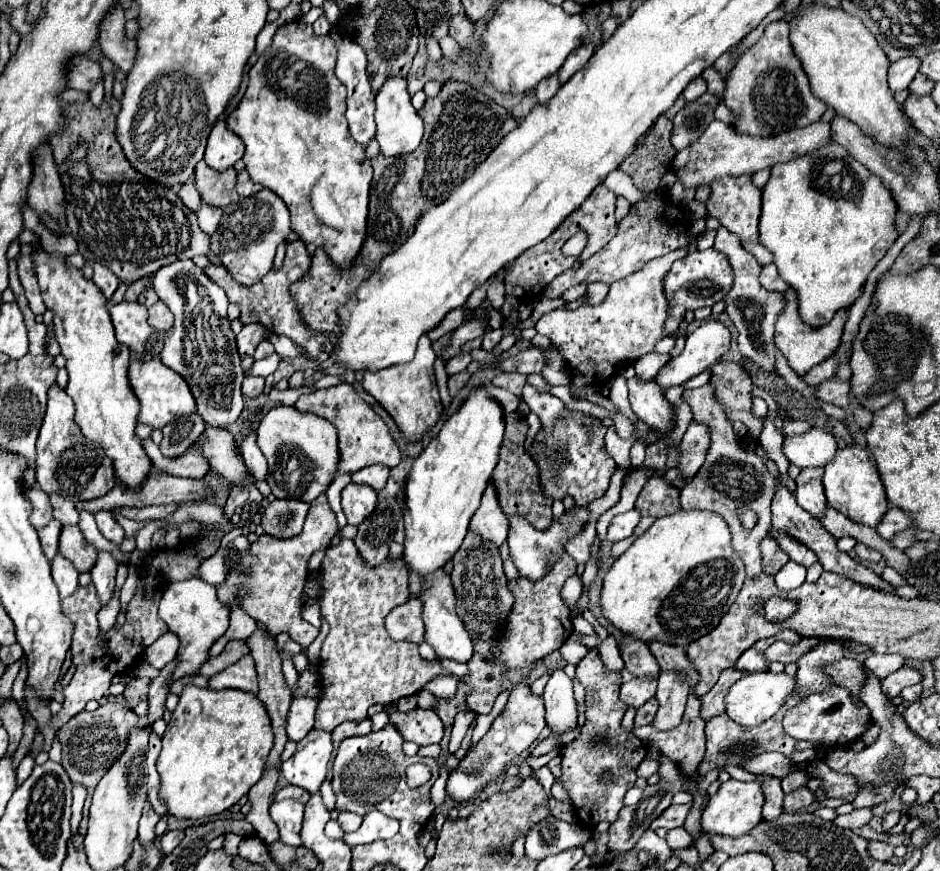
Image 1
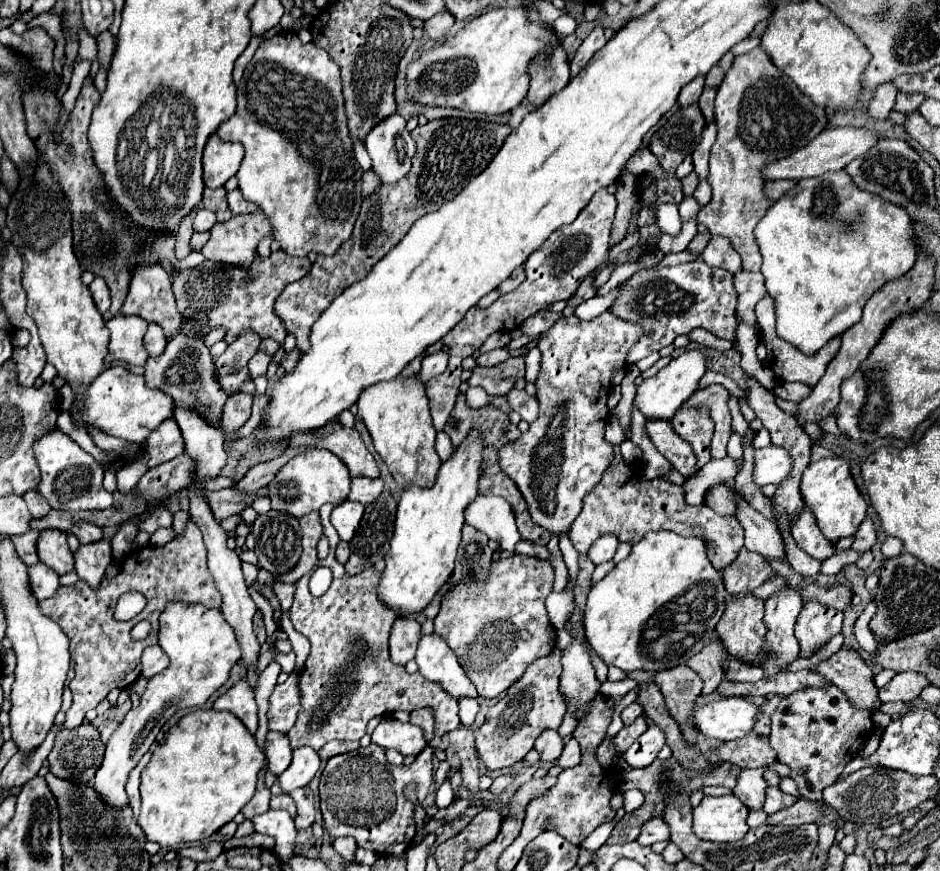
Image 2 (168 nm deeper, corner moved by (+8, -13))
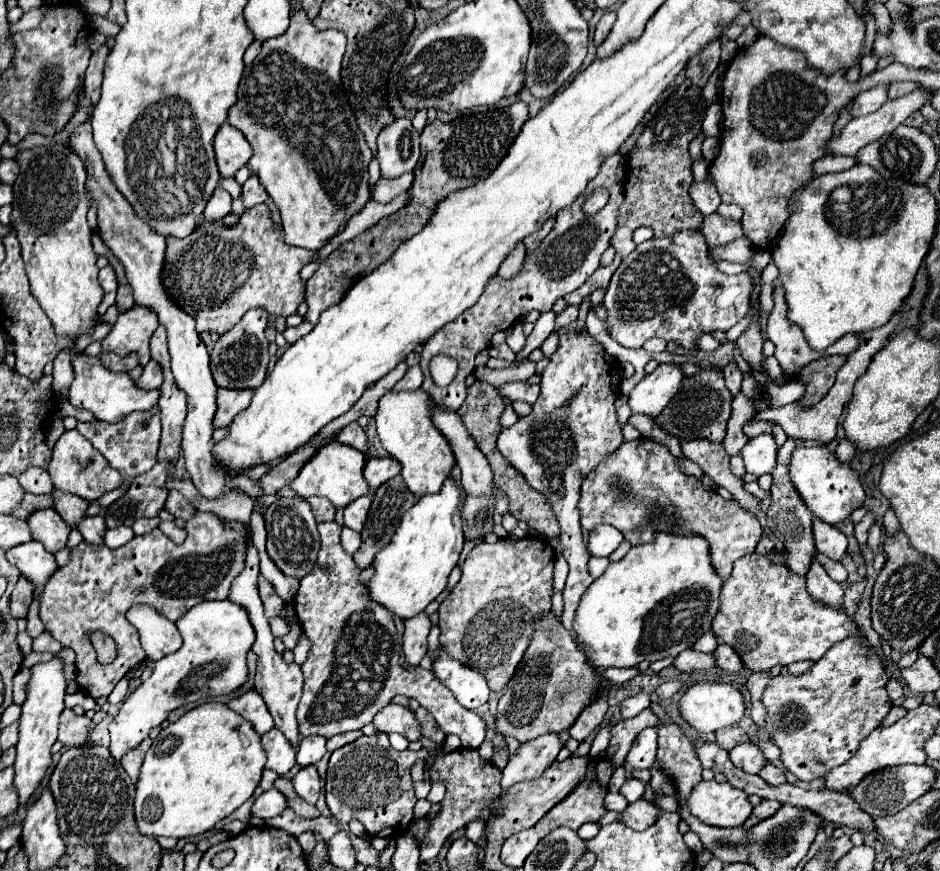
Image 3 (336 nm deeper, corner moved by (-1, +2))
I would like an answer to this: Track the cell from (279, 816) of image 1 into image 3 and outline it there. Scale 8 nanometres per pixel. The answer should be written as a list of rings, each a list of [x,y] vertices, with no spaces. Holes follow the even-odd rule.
[[[271,788],[271,790],[263,792],[263,794],[255,800],[255,804],[253,804],[253,808],[251,808],[251,814],[267,820],[267,818],[273,818],[273,816],[281,814],[285,808],[287,808],[285,796],[283,796],[281,792],[277,792],[277,788]]]

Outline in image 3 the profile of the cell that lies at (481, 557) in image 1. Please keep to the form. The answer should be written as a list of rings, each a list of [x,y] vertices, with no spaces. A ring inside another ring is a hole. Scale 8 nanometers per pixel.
[[[467,498],[463,510],[463,532],[467,542],[483,540],[493,532],[493,500],[491,498]]]

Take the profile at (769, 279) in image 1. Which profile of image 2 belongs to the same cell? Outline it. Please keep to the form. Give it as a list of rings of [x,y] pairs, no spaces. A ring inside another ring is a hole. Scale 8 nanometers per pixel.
[[[740,269],[734,275],[732,283],[734,283],[734,289],[738,293],[738,319],[740,319],[740,323],[746,323],[746,325],[754,327],[756,325],[754,307],[766,295],[764,275],[760,271],[752,273],[752,271]]]

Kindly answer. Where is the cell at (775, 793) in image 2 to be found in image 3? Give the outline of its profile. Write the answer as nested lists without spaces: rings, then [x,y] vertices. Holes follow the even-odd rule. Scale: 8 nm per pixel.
[[[767,764],[767,766],[759,772],[759,776],[761,776],[767,784],[771,784],[771,786],[781,786],[781,784],[785,784],[785,782],[787,782],[785,772],[783,772],[781,768],[773,766],[773,764]]]

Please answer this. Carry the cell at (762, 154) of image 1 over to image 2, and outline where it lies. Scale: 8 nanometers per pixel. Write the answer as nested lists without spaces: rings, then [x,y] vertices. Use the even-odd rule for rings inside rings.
[[[826,127],[818,137],[814,137],[806,147],[794,151],[792,155],[778,159],[776,163],[770,163],[770,167],[764,167],[764,177],[768,181],[776,179],[806,179],[806,177],[818,177],[828,171],[840,171],[844,169],[852,159],[864,155],[868,149],[872,149],[878,143],[878,133],[874,129],[866,127]]]

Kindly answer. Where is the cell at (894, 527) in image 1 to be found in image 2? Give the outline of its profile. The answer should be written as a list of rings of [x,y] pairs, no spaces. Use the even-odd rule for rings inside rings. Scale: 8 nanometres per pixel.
[[[864,519],[862,525],[858,527],[856,535],[854,535],[854,543],[852,543],[850,549],[858,551],[858,553],[864,553],[864,551],[872,549],[874,543],[876,543],[876,529],[874,529],[870,519]]]

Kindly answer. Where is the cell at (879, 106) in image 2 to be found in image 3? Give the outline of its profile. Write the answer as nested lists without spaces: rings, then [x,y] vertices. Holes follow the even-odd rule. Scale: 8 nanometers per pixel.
[[[877,84],[865,92],[861,92],[855,102],[853,102],[853,112],[851,116],[863,116],[863,114],[871,114],[875,110],[879,110],[885,102],[889,100],[887,96],[887,84]]]

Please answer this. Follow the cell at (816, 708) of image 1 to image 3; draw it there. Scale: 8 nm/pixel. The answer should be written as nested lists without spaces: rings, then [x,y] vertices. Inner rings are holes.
[[[855,640],[835,644],[813,668],[801,676],[775,676],[763,692],[767,732],[781,748],[785,768],[799,780],[823,778],[831,768],[847,762],[859,742],[867,738],[891,710],[885,690],[887,676],[877,654],[867,656]]]

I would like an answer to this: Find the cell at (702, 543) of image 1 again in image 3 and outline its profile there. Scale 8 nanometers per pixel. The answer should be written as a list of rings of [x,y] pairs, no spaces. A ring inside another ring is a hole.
[[[655,532],[649,544],[633,546],[625,558],[611,562],[609,568],[589,586],[585,592],[577,616],[575,630],[583,644],[589,648],[589,656],[599,670],[609,666],[631,668],[641,662],[653,662],[663,658],[675,658],[683,650],[693,648],[695,640],[711,632],[713,616],[717,616],[717,606],[721,600],[723,580],[717,576],[709,560],[709,544],[697,534],[669,534]]]

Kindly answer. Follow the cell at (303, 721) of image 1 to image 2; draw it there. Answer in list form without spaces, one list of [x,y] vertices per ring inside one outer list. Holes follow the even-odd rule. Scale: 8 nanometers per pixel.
[[[270,731],[266,735],[264,747],[262,747],[264,755],[266,755],[266,765],[268,765],[268,773],[272,775],[280,775],[282,771],[288,769],[290,759],[292,759],[292,749],[288,743],[288,737],[284,733],[274,733]]]

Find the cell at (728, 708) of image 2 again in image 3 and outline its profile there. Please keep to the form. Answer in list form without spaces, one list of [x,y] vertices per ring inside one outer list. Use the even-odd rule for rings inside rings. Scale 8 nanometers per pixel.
[[[703,680],[703,682],[697,682],[697,684],[693,684],[685,690],[685,694],[679,702],[679,710],[681,710],[681,716],[697,732],[715,732],[719,728],[727,728],[727,726],[741,722],[743,716],[745,716],[747,704],[745,704],[745,696],[733,684]]]

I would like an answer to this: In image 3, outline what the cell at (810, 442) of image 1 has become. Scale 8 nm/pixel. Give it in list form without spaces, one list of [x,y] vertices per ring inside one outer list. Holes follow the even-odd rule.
[[[761,434],[751,438],[743,450],[741,450],[745,470],[761,476],[761,474],[771,474],[771,470],[777,464],[777,444],[771,434]]]

